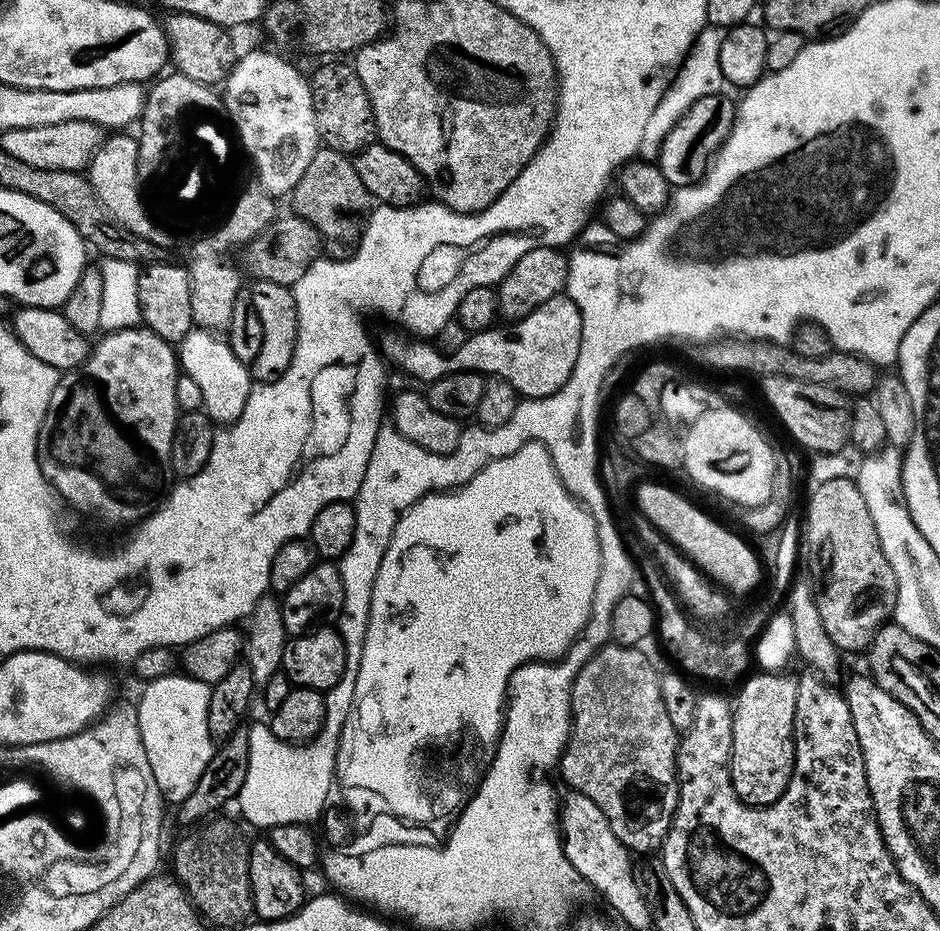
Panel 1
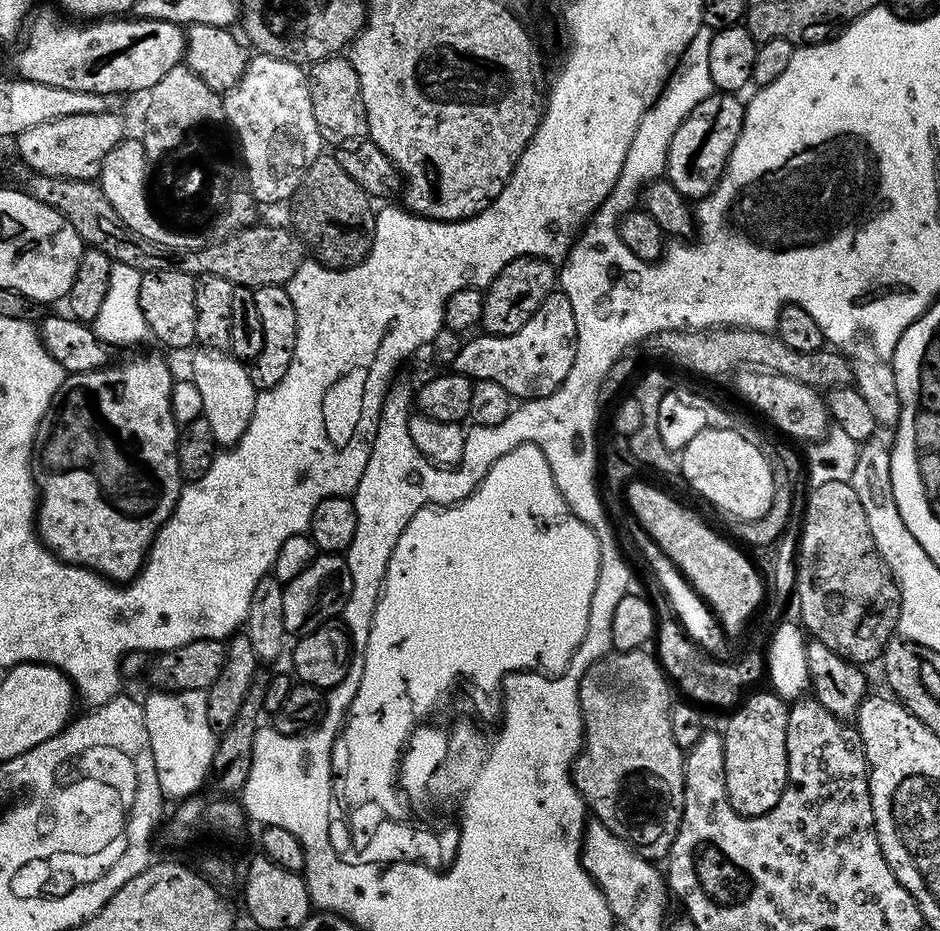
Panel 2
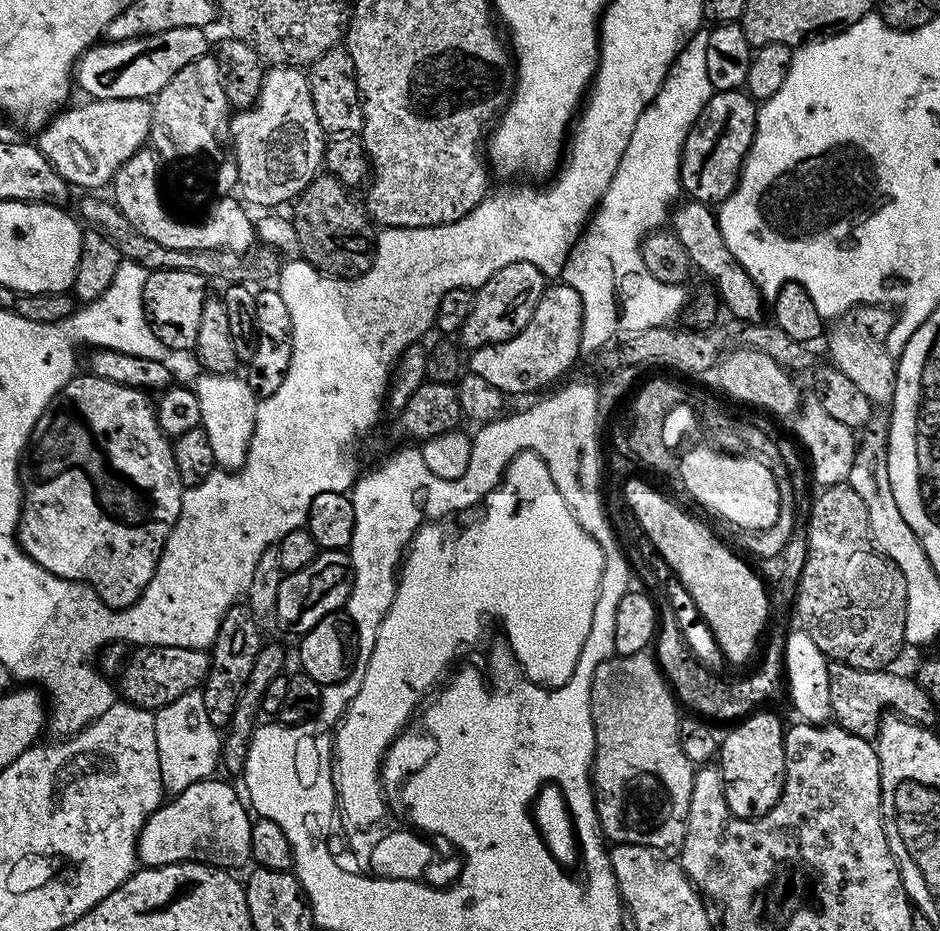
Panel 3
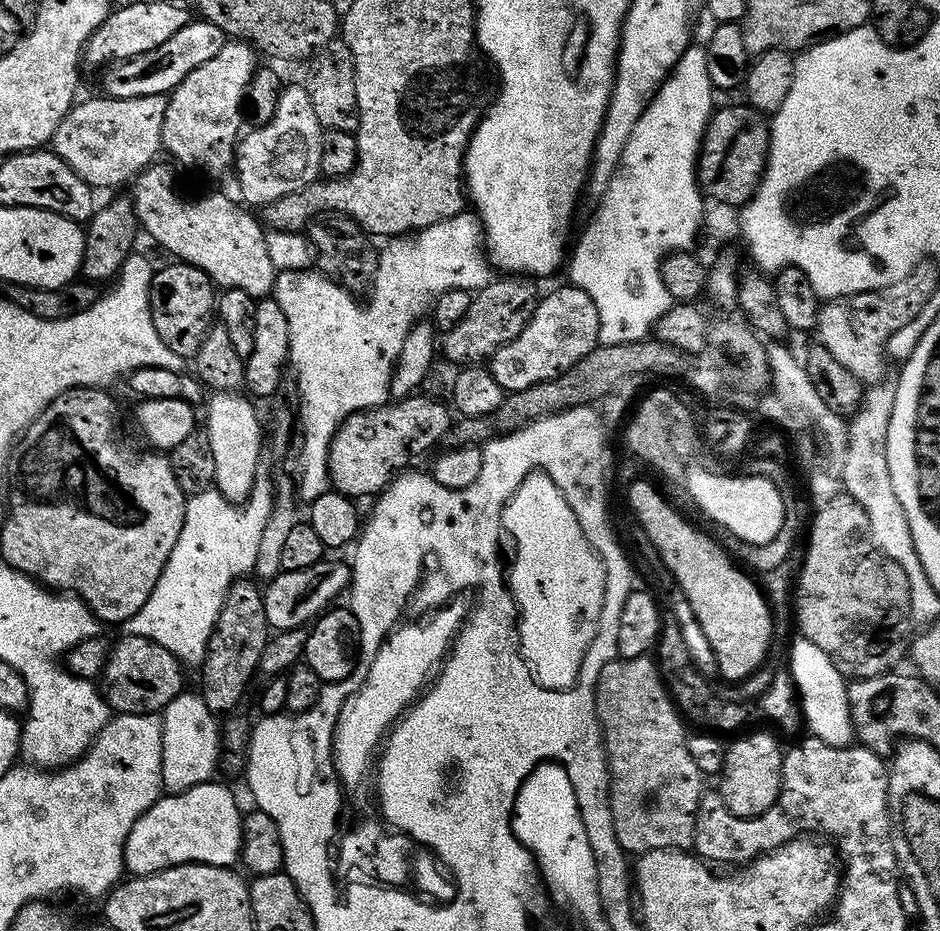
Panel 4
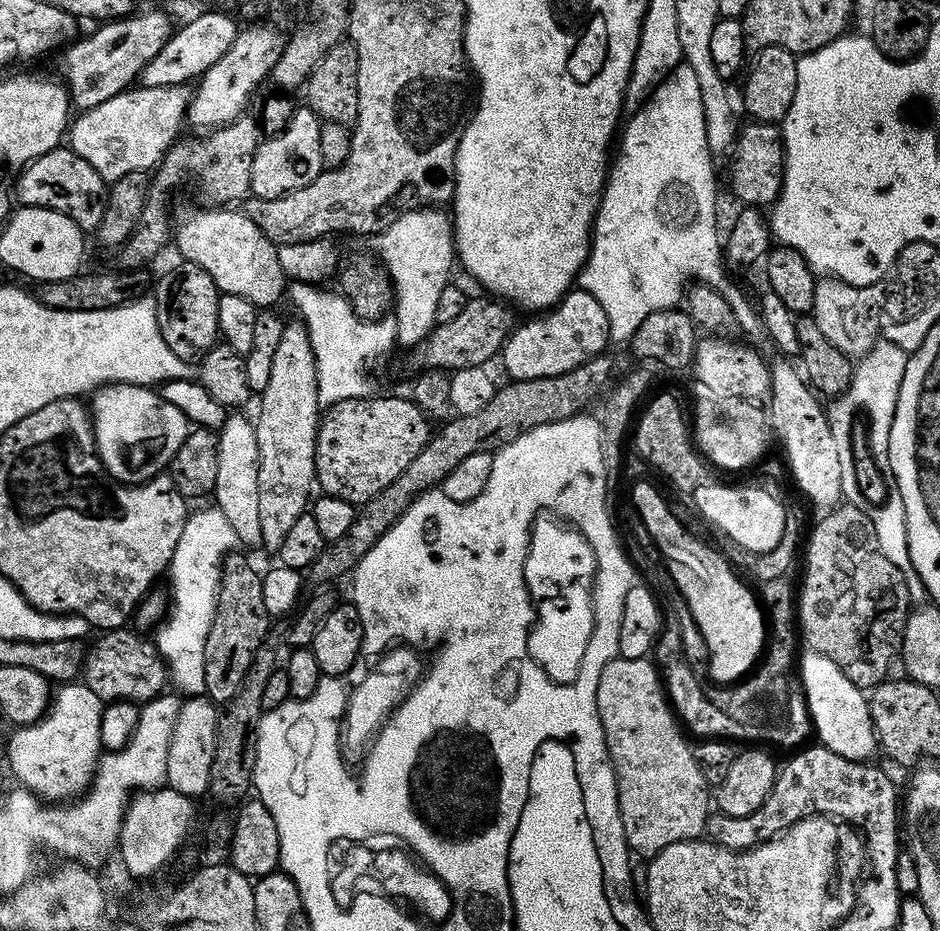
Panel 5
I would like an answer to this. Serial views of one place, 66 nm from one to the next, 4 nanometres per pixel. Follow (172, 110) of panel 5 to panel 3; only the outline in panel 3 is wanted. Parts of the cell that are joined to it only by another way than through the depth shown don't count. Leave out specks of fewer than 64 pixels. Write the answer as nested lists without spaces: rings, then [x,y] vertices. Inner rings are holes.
[[[118,98],[117,100],[93,100],[89,99],[88,104],[80,104],[77,108],[68,108],[65,107],[63,110],[57,111],[55,115],[53,115],[52,119],[48,121],[47,124],[44,125],[43,128],[39,129],[38,136],[40,136],[40,140],[38,139],[38,147],[40,153],[48,159],[50,162],[50,166],[52,169],[61,176],[65,182],[67,182],[70,186],[75,186],[76,184],[80,188],[88,188],[84,190],[100,190],[96,188],[100,188],[103,186],[111,185],[112,179],[116,177],[117,170],[122,167],[122,165],[132,157],[137,150],[145,147],[149,143],[149,132],[151,130],[151,112],[152,105],[148,100],[135,100],[134,98]]]

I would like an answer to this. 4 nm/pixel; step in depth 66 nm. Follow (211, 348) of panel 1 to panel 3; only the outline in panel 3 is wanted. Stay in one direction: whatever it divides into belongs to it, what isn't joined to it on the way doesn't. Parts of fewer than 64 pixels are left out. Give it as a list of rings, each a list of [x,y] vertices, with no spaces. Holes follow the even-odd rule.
[[[200,374],[194,383],[200,407],[200,423],[210,438],[217,465],[224,470],[239,470],[253,447],[252,435],[258,432],[258,397],[240,374]],[[252,444],[252,445],[251,445]]]

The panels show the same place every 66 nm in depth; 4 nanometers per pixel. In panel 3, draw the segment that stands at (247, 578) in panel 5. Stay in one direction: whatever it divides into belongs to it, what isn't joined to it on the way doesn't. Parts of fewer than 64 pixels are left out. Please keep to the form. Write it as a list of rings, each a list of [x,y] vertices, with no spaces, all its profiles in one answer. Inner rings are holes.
[[[233,606],[222,618],[216,640],[210,649],[212,661],[208,678],[202,685],[206,715],[217,730],[227,729],[232,723],[238,698],[246,686],[246,678],[250,678],[250,670],[254,670],[254,658],[258,658],[258,650],[262,646],[260,628],[261,621],[256,619],[247,606]]]

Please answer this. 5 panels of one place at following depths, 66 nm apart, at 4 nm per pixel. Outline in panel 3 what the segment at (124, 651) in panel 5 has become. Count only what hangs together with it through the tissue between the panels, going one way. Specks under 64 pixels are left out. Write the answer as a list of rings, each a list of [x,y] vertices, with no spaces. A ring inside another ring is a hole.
[[[140,646],[127,657],[118,673],[118,692],[127,703],[159,710],[170,702],[182,698],[182,694],[197,691],[208,678],[211,655],[203,648],[183,648],[182,646]]]

